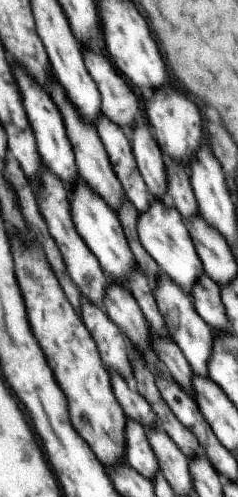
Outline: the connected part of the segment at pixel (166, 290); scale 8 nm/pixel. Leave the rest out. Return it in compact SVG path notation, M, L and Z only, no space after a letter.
M163 274L158 275L158 279L151 286L158 311L165 323L167 335L180 348L193 373L206 376L206 362L210 355L213 333L209 325L196 313L192 297L184 293L176 282L172 283L171 279Z

